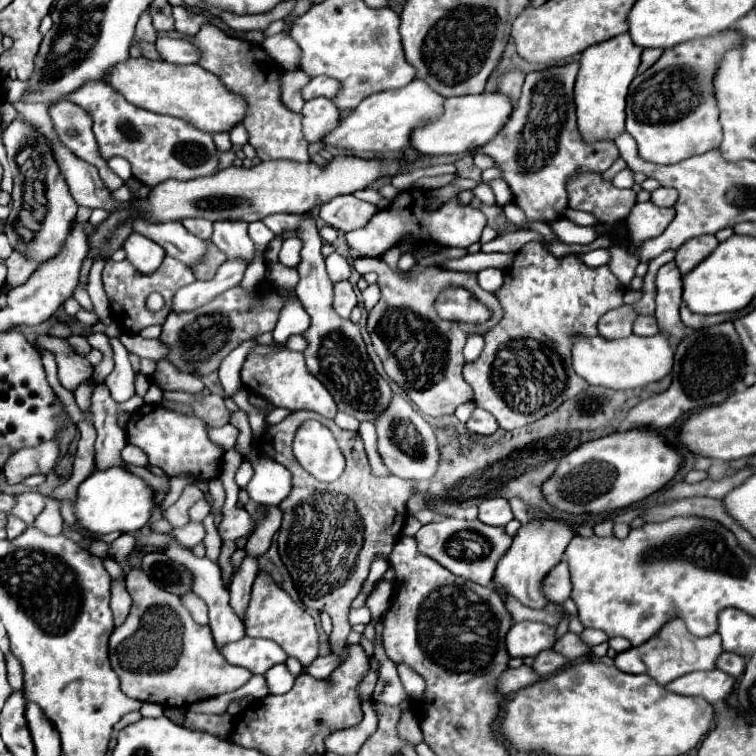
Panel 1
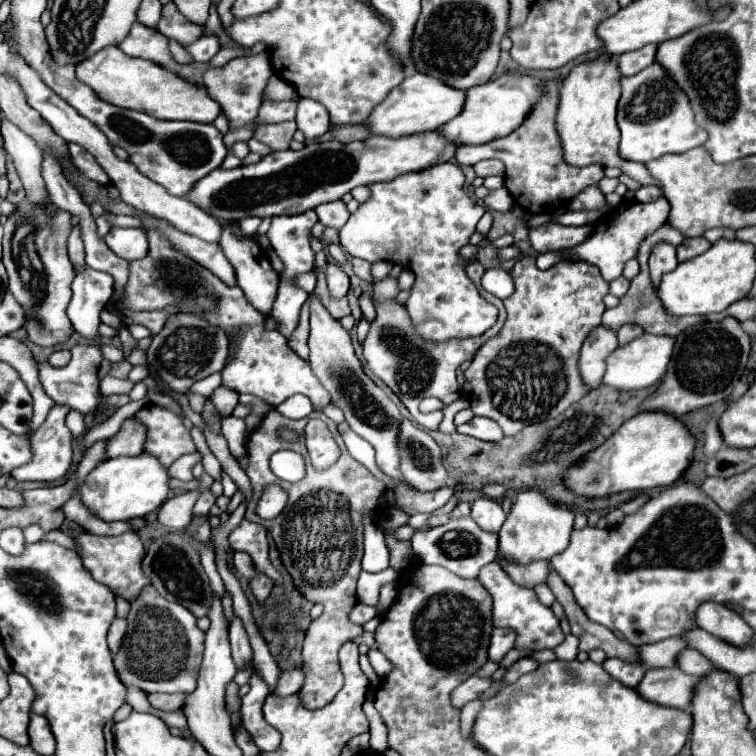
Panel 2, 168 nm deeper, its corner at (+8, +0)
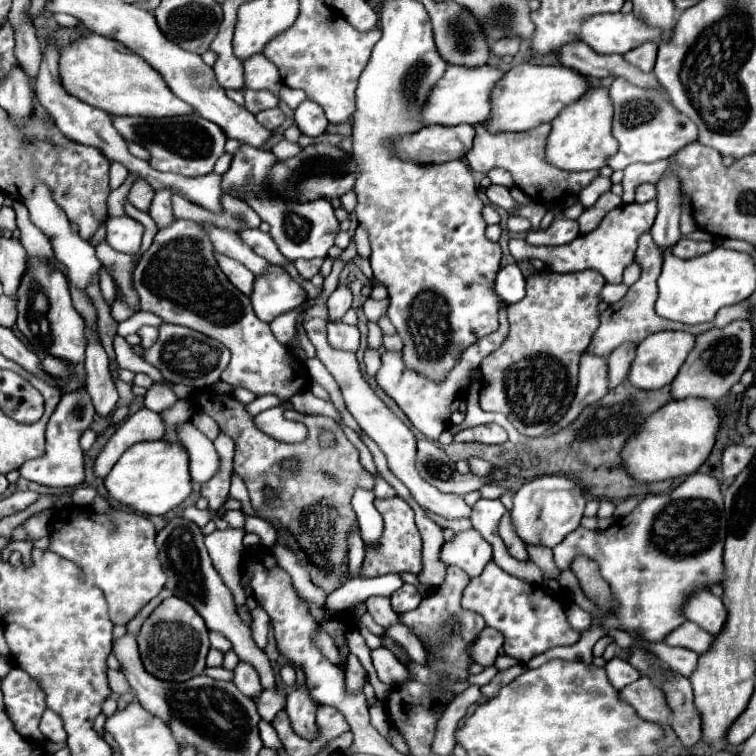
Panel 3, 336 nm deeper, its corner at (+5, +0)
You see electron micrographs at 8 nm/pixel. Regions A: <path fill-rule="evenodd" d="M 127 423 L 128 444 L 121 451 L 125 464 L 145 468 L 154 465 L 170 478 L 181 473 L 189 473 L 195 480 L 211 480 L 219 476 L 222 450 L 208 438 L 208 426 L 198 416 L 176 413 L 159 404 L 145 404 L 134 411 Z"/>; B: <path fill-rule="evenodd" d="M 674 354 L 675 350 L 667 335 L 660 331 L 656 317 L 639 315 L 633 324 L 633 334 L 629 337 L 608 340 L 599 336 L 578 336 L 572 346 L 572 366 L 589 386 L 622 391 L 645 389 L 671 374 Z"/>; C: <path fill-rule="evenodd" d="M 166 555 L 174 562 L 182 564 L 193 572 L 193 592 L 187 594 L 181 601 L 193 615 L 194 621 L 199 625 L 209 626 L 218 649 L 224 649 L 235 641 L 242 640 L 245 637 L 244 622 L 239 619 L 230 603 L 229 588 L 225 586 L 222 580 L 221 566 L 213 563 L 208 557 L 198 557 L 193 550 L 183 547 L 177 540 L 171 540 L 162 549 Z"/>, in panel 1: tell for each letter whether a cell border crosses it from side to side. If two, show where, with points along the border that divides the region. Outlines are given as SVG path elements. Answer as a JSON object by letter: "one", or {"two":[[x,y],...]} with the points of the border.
{"A":{"two":[[128,442],[135,444],[142,451],[147,457],[149,464]]},"B":{"two":[[659,330],[656,334],[652,335],[632,334]]},"C":{"two":[[192,593],[199,597],[207,606],[209,625]]}}

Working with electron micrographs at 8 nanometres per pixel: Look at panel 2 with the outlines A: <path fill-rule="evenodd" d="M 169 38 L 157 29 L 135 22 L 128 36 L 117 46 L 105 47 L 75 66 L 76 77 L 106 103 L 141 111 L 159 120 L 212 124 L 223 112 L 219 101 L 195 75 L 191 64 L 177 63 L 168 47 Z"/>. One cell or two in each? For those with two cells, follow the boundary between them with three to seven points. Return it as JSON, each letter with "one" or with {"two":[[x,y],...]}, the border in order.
{"A":{"two":[[117,46],[129,56],[151,60],[179,74],[187,81],[201,83]]}}

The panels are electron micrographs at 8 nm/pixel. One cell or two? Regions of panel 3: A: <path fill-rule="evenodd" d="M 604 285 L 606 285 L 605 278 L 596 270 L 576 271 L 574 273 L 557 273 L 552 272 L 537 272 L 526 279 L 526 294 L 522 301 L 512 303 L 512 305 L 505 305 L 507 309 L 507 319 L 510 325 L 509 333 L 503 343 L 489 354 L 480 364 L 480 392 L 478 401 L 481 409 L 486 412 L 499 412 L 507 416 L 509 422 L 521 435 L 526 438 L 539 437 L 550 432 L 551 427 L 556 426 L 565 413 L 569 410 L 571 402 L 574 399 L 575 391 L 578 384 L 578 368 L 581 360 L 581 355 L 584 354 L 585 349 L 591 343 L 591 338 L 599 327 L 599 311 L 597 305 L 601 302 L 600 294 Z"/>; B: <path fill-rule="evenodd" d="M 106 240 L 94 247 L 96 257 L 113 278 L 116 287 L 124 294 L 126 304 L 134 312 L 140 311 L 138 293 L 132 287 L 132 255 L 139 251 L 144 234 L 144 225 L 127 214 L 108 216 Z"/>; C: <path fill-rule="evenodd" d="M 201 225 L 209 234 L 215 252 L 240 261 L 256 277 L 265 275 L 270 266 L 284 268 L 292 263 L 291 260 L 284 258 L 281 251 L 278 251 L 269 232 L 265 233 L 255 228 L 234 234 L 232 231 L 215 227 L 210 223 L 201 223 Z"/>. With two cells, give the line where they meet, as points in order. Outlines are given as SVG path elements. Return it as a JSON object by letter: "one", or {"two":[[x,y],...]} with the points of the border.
{"A":"one","B":{"two":[[106,239],[106,242],[114,250],[131,256]]},"C":{"two":[[239,234],[238,236],[259,255],[263,256],[270,265]]}}

